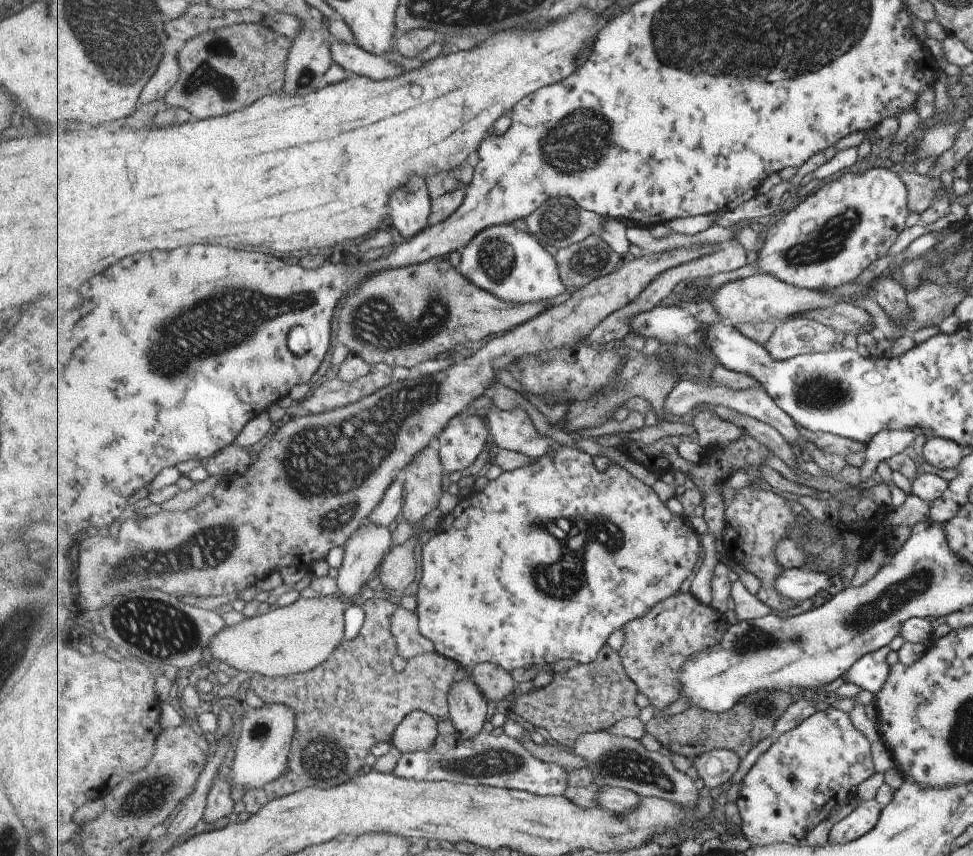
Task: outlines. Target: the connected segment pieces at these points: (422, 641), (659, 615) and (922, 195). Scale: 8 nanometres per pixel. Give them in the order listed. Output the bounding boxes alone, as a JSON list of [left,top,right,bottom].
[[390,606,435,661],[619,590,719,710],[897,171,942,214]]

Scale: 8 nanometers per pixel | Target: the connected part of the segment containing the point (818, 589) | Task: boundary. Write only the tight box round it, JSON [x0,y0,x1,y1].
[776,567,831,602]

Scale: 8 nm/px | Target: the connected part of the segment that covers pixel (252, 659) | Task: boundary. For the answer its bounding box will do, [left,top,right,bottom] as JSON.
[209,596,349,676]

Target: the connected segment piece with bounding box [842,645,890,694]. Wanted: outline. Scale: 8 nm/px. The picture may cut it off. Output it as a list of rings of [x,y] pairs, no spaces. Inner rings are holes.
[[[889,645],[882,646],[879,650],[867,653],[854,662],[842,676],[842,681],[847,686],[856,684],[860,690],[877,693],[887,678],[889,669],[885,662],[885,655],[890,651]]]

